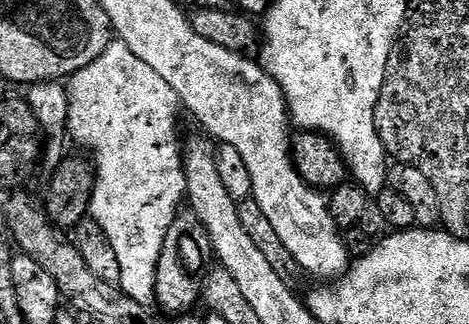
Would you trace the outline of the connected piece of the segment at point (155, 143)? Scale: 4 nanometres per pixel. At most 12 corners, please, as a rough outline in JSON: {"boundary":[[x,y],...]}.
{"boundary":[[124,41],[71,76],[67,132],[117,284],[154,306],[187,196],[179,99]]}

